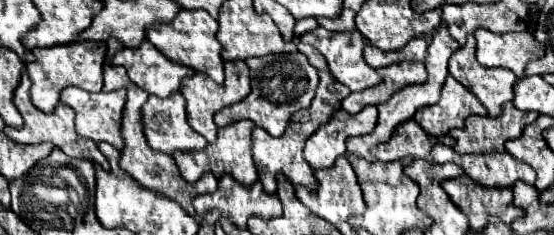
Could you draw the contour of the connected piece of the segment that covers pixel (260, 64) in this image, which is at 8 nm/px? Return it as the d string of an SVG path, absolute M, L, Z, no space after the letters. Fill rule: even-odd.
M299 51L249 57L245 59L245 63L251 71L251 93L243 101L217 111L215 123L217 127L225 127L227 123L235 123L239 119L251 119L257 127L263 127L267 133L279 137L287 127L287 119L291 119L295 111L311 105L315 97L315 89L319 85L319 75L315 67L311 67L307 57Z

